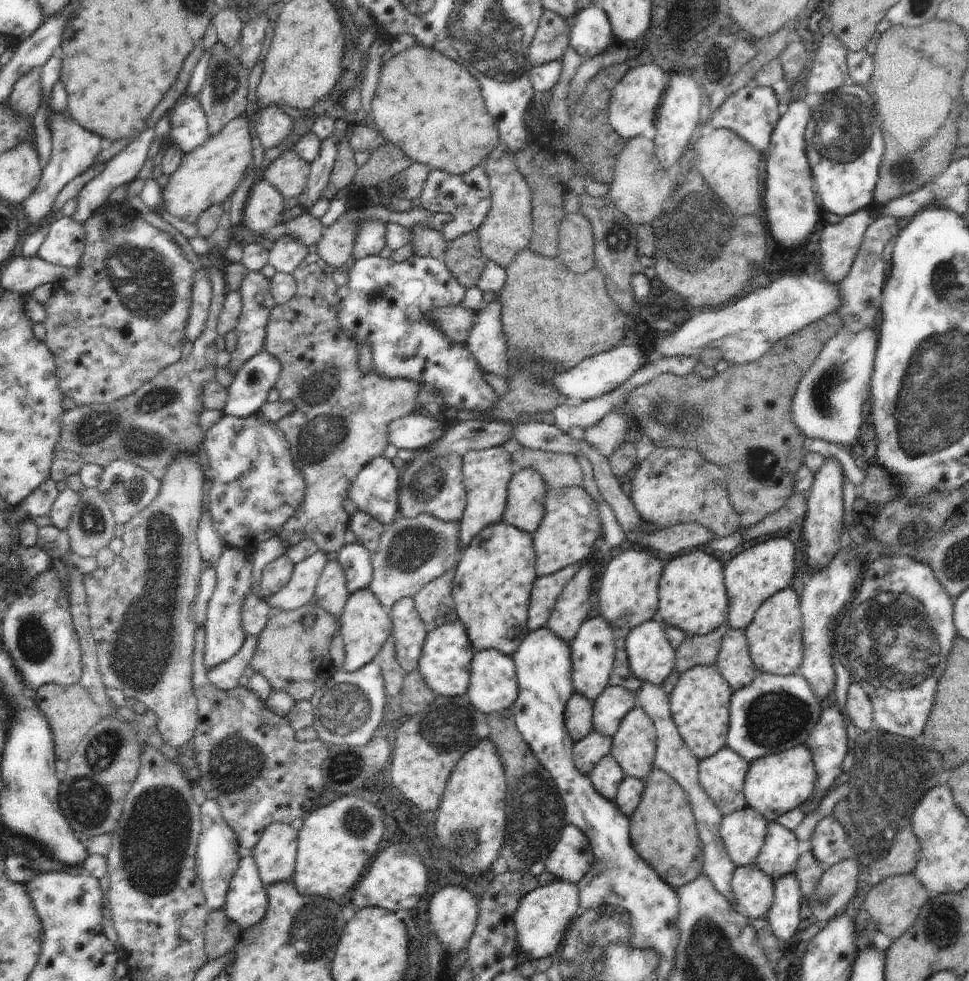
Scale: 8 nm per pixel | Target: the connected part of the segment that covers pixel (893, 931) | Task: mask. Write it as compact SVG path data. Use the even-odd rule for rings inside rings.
M910 873L907 875L894 875L881 880L878 885L869 890L863 905L868 911L872 922L877 924L876 929L881 930L888 938L895 941L915 923L923 904L928 902L930 898L929 890L913 873Z

